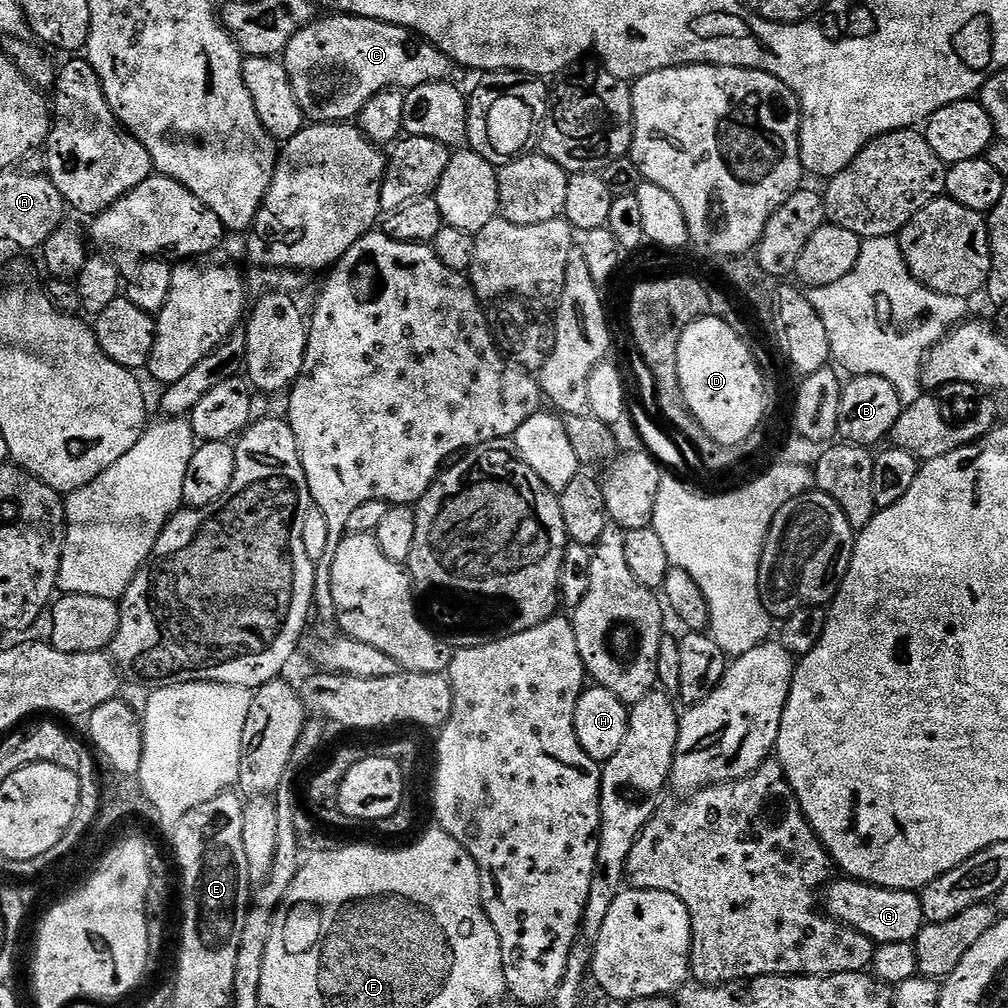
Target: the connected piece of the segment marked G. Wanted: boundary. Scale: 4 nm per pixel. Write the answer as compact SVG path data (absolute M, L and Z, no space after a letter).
M833 879L827 885L828 893L822 896L823 903L824 900L828 903L827 915L853 928L855 932L862 933L873 945L879 946L890 942L912 944L917 934L924 929L924 911L916 892L898 892L895 888L878 888L875 884L866 884L862 880L839 879Z

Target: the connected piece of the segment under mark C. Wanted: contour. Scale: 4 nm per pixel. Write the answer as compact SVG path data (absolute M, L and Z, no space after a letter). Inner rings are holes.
M329 15L329 20L317 18L303 28L282 53L282 63L288 69L298 102L309 121L322 124L352 122L379 92L417 88L419 84L435 84L449 79L454 65L442 50L435 48L423 36L417 36L409 28L399 28L381 20L361 16Z

